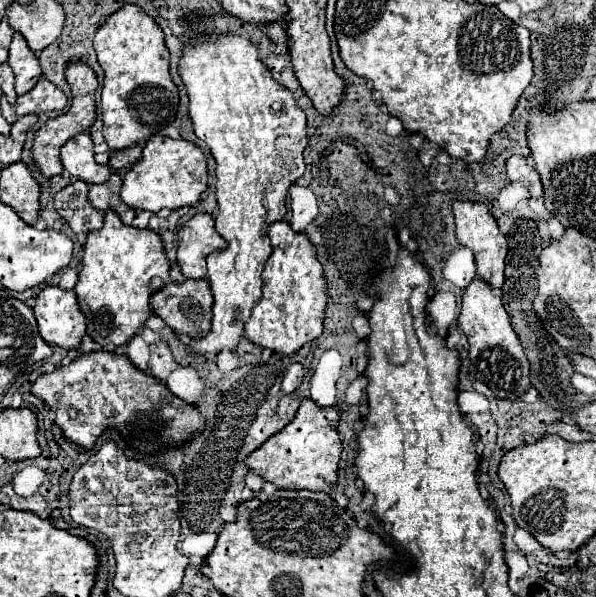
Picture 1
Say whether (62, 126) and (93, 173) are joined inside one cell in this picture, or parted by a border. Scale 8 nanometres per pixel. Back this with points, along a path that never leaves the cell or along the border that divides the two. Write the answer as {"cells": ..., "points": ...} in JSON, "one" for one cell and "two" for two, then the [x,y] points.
{"cells":"two","points":[[65,174],[60,158],[63,145],[66,145],[67,141],[75,138],[75,135],[88,132]]}

